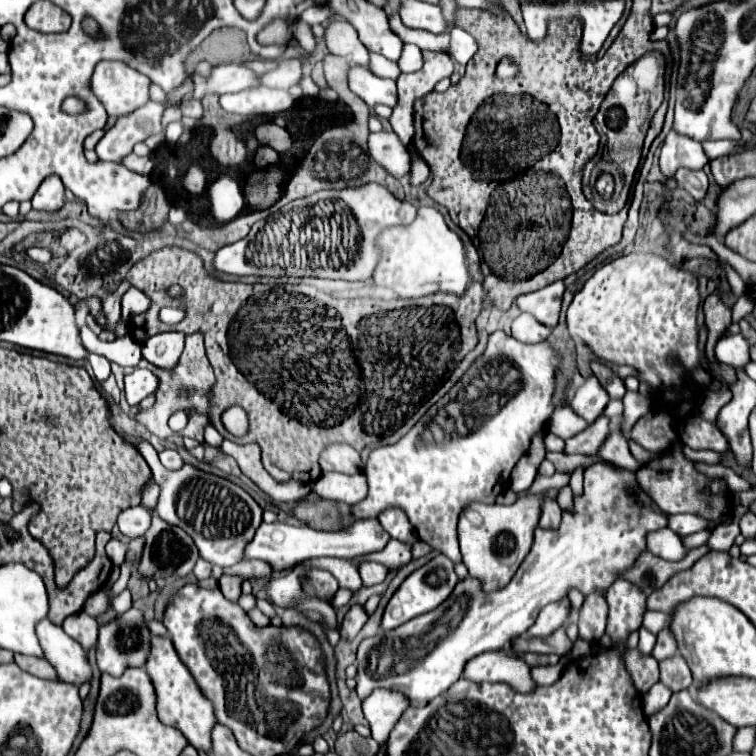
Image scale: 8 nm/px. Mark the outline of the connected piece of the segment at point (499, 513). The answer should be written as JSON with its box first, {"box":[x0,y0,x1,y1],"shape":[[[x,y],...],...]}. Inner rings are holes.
{"box":[459,496,541,590],"shape":[[[525,496],[517,502],[505,504],[483,504],[471,502],[459,516],[459,544],[463,564],[469,568],[469,576],[483,582],[483,590],[499,590],[511,582],[515,570],[531,550],[533,530],[539,522],[541,496]]]}

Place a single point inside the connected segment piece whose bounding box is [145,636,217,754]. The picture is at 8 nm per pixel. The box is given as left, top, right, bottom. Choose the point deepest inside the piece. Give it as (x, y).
(180, 703)

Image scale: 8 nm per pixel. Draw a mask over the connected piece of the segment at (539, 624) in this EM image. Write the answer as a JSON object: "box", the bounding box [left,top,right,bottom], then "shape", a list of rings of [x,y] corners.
{"box":[527,600,569,638],"shape":[[[561,600],[559,604],[549,604],[539,612],[537,622],[527,630],[529,638],[545,638],[551,636],[557,628],[561,628],[569,618],[569,600]]]}

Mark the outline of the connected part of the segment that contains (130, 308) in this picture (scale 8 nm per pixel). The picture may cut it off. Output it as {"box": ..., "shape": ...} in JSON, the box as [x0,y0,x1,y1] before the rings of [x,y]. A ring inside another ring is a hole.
{"box":[123,288,150,324],"shape":[[[129,288],[123,296],[123,316],[129,318],[129,324],[131,324],[131,318],[133,316],[139,316],[139,314],[145,314],[150,307],[150,299],[143,292],[139,292],[137,288]]]}

